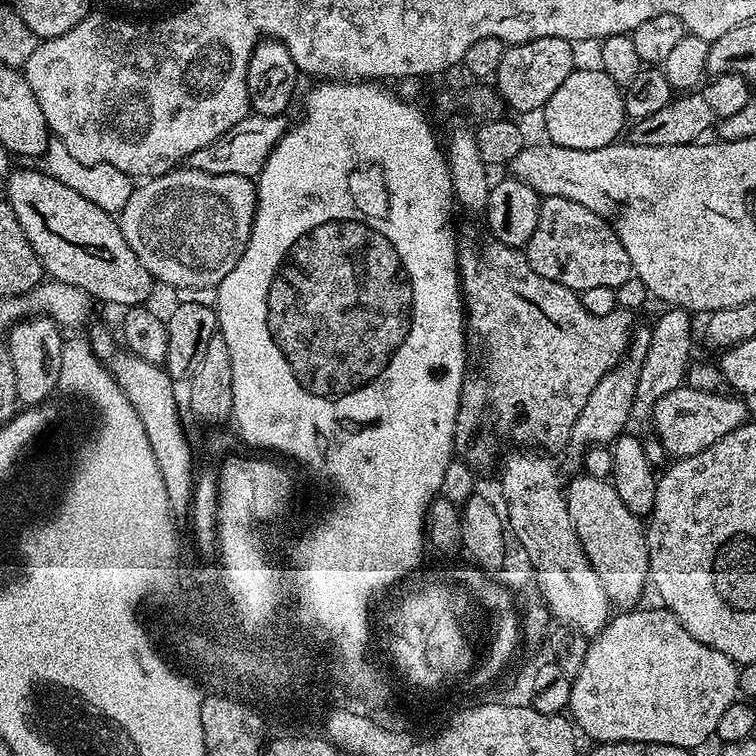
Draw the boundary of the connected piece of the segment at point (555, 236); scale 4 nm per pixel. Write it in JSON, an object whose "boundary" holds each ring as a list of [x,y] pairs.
{"boundary":[[[543,197],[540,201],[538,226],[526,246],[528,265],[542,278],[558,282],[574,293],[582,293],[594,286],[610,286],[616,289],[634,275],[630,254],[618,238],[618,234],[594,210],[586,210],[570,198]]]}

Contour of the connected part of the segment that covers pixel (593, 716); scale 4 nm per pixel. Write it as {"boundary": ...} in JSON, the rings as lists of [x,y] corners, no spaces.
{"boundary":[[[640,606],[635,610],[624,610],[616,614],[620,616],[613,615],[609,619],[608,625],[596,636],[591,637],[586,650],[585,661],[582,662],[582,668],[576,676],[572,677],[572,689],[570,690],[570,702],[567,711],[570,713],[575,727],[583,735],[585,732],[592,739],[592,742],[602,744],[609,744],[610,742],[658,742],[666,746],[699,749],[699,744],[706,743],[708,739],[711,741],[715,737],[716,727],[722,718],[722,714],[726,714],[726,710],[730,710],[730,706],[737,703],[740,690],[738,686],[738,678],[740,677],[738,665],[730,658],[726,658],[726,654],[722,654],[718,650],[698,642],[698,638],[686,634],[682,622],[678,622],[678,618],[673,612],[669,612],[667,608],[663,606],[655,606],[656,608],[644,607]]]}

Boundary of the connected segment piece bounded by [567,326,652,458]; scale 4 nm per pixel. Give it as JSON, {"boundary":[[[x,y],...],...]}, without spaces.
{"boundary":[[[633,327],[632,341],[624,351],[624,357],[610,371],[602,374],[602,382],[598,382],[590,398],[586,398],[586,406],[582,406],[582,414],[574,418],[572,433],[567,442],[567,447],[572,448],[576,458],[583,457],[590,448],[611,445],[617,436],[625,435],[627,428],[624,427],[627,426],[628,420],[633,419],[632,407],[638,394],[638,377],[642,375],[642,364],[646,362],[650,350],[651,334],[651,327]]]}

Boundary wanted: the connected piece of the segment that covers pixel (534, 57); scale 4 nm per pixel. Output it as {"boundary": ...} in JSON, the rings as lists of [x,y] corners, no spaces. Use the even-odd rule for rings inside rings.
{"boundary":[[[534,38],[534,42],[505,47],[494,77],[494,88],[501,101],[516,112],[539,113],[550,94],[554,94],[577,67],[576,52],[572,48],[575,48],[573,41],[566,38]]]}

